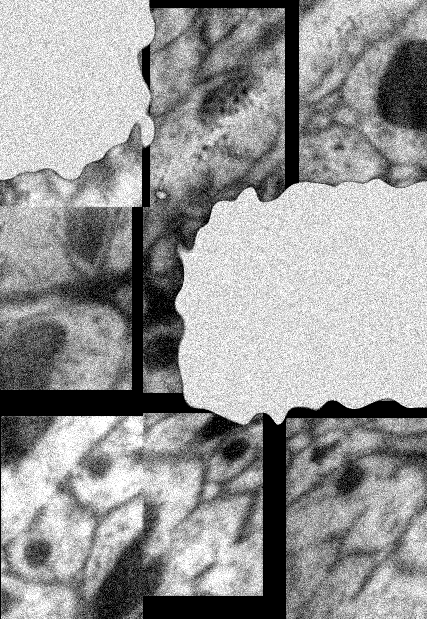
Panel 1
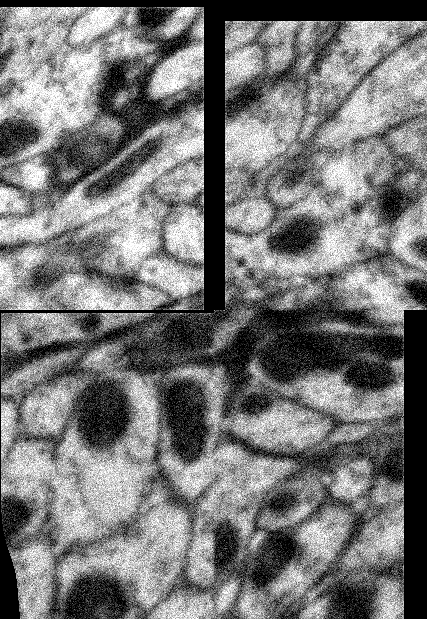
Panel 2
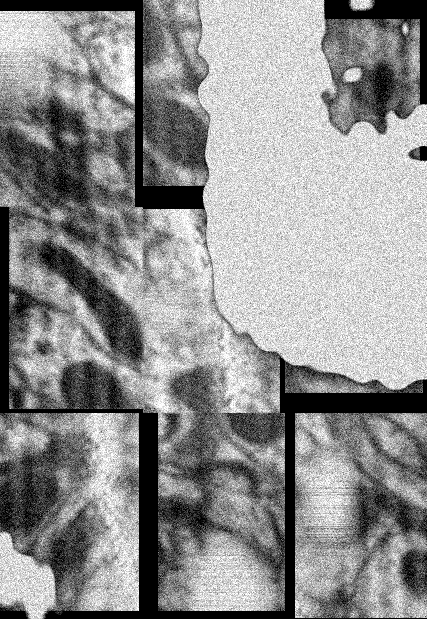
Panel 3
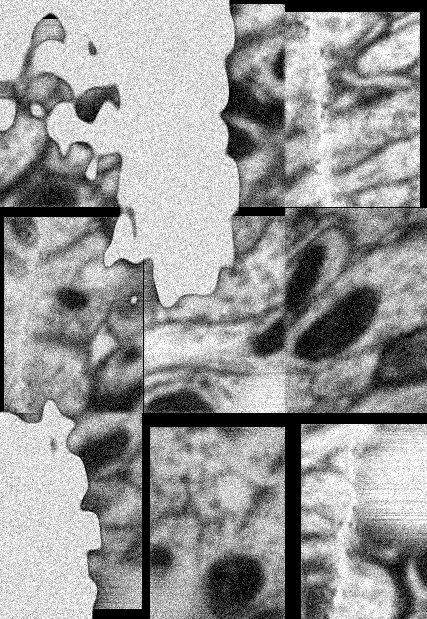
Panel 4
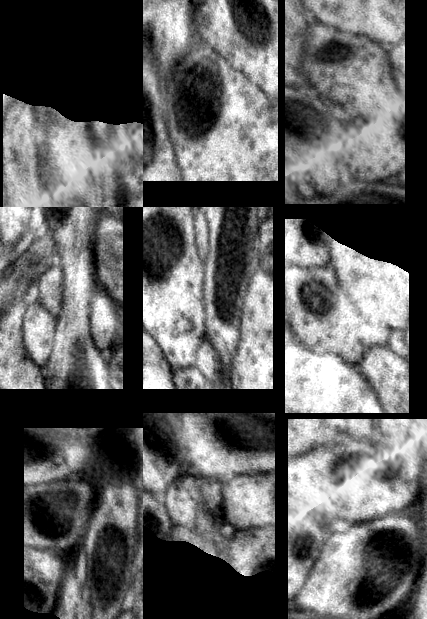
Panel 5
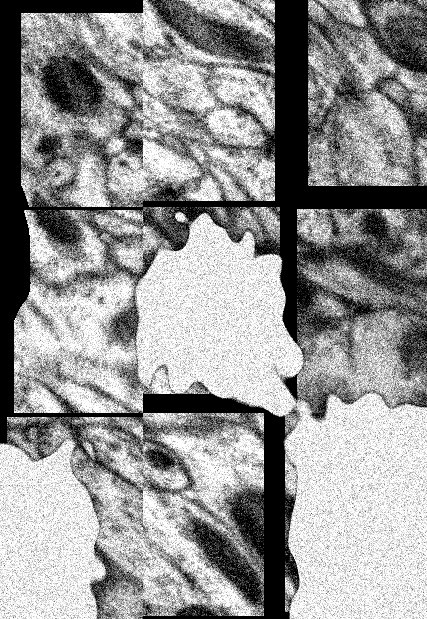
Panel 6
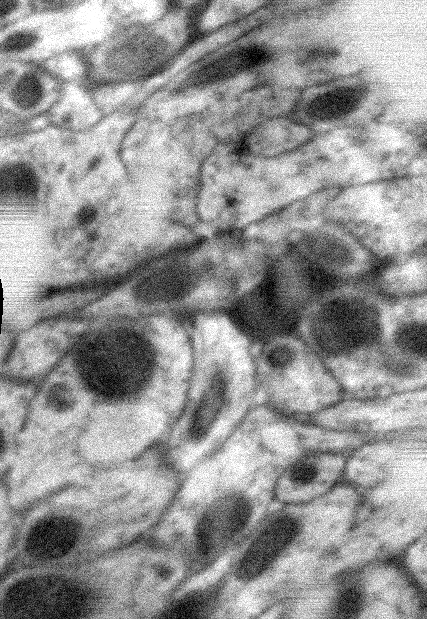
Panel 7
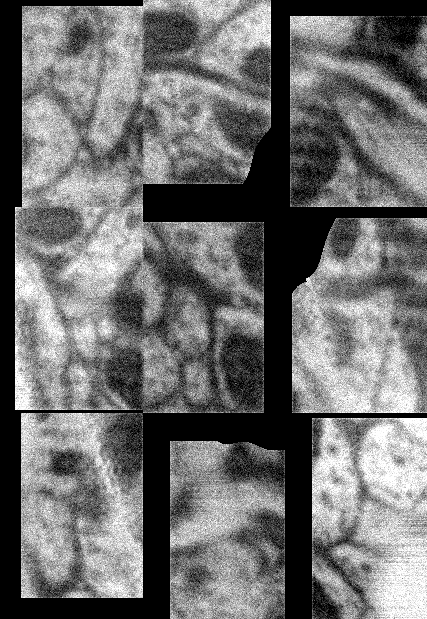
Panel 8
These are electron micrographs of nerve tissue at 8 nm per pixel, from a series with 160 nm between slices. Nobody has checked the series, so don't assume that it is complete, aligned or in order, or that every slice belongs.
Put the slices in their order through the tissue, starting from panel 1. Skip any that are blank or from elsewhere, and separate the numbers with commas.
1, 6, 7, 2, 4, 5, 3, 8

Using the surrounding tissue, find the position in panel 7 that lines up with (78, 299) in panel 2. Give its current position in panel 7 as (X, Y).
(111, 211)

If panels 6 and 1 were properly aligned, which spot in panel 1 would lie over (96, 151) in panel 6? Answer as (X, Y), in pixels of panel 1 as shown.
(399, 144)

